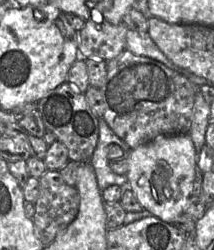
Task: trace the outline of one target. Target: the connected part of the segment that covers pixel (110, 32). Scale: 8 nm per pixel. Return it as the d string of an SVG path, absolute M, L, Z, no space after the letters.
M85 21L84 27L78 32L79 58L102 59L107 62L117 57L125 50L127 31L128 29L123 23Z

